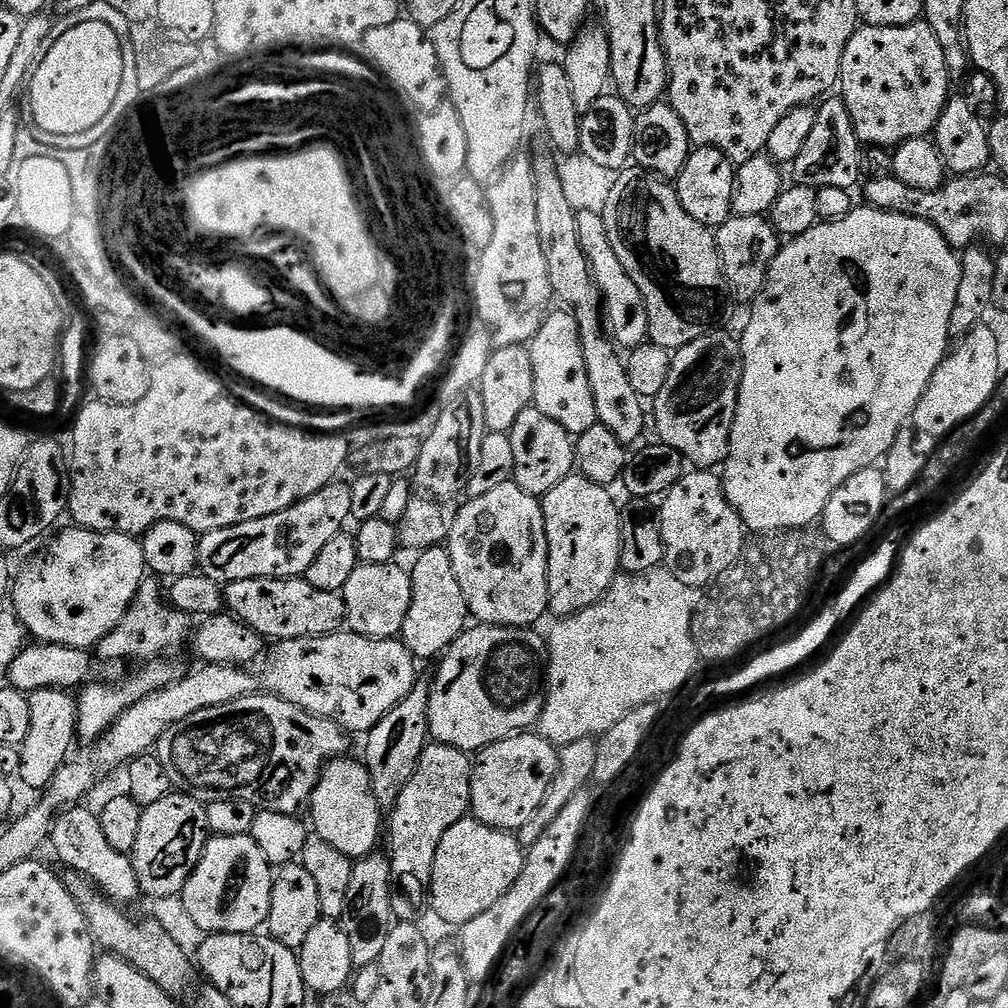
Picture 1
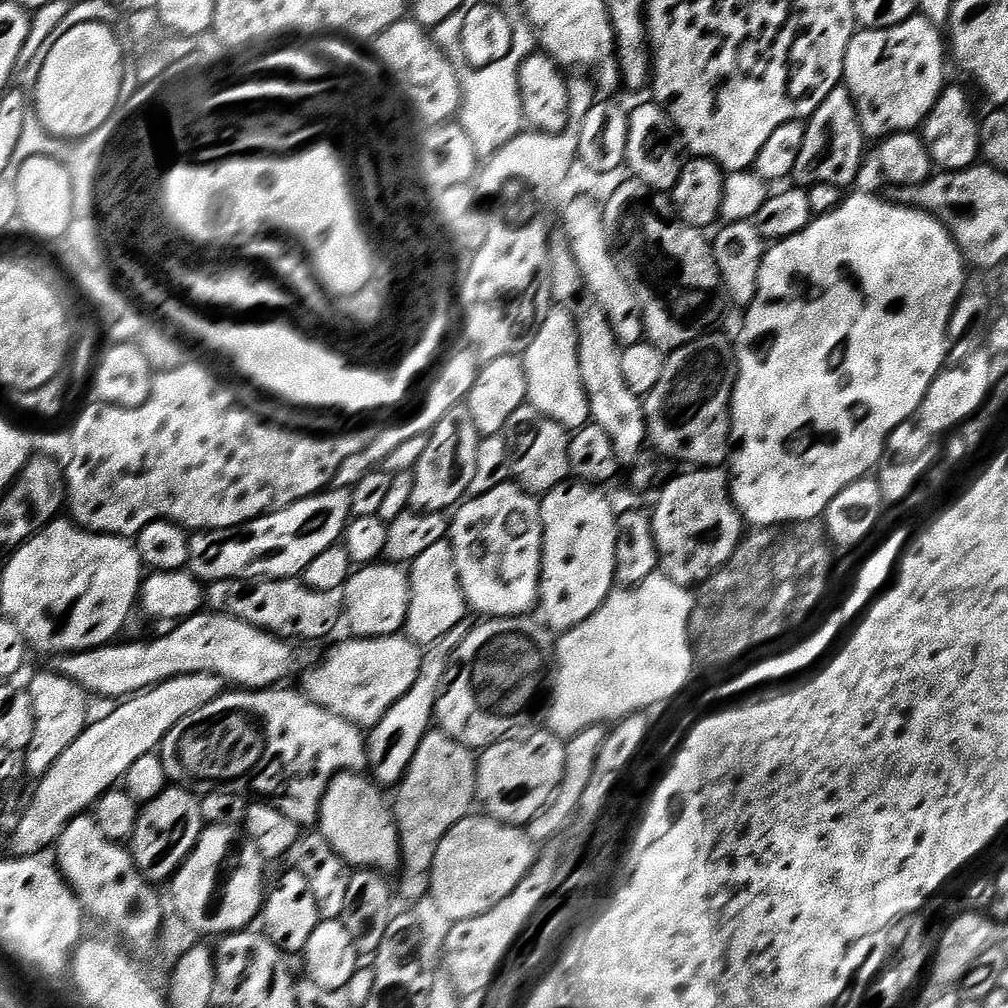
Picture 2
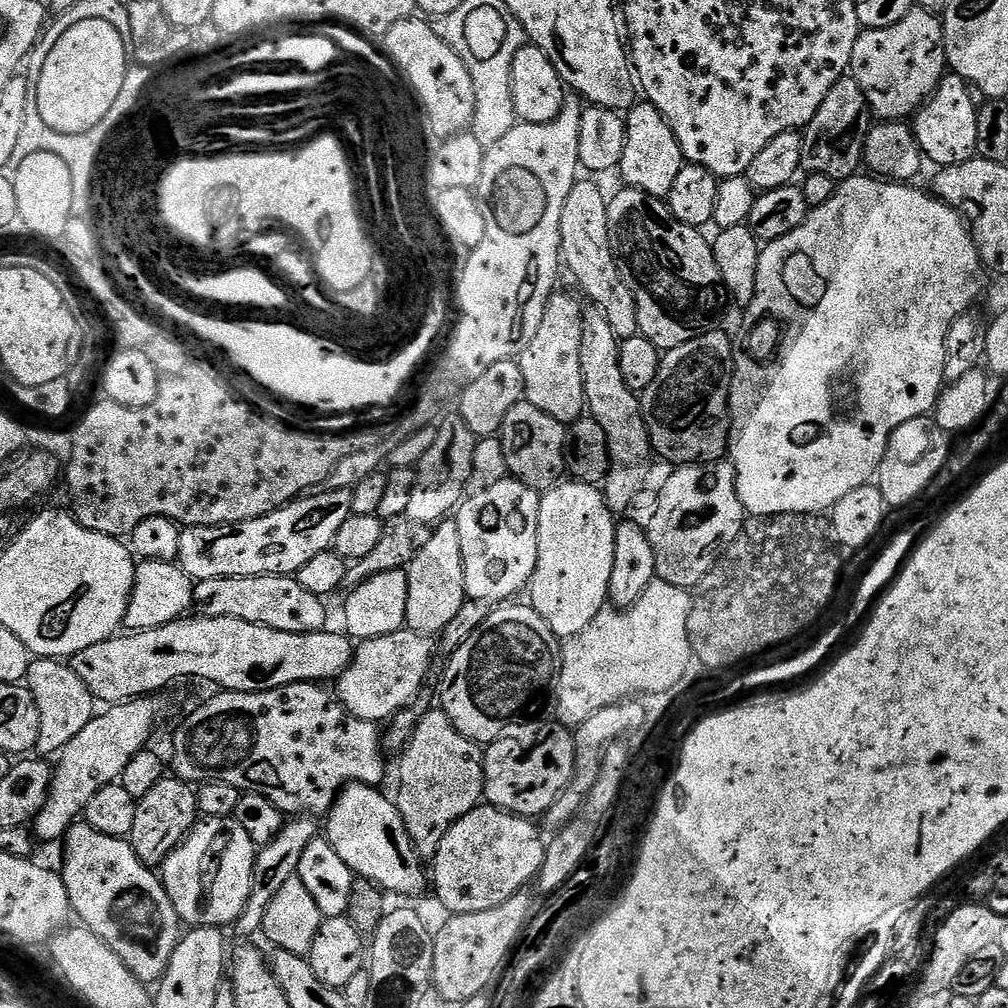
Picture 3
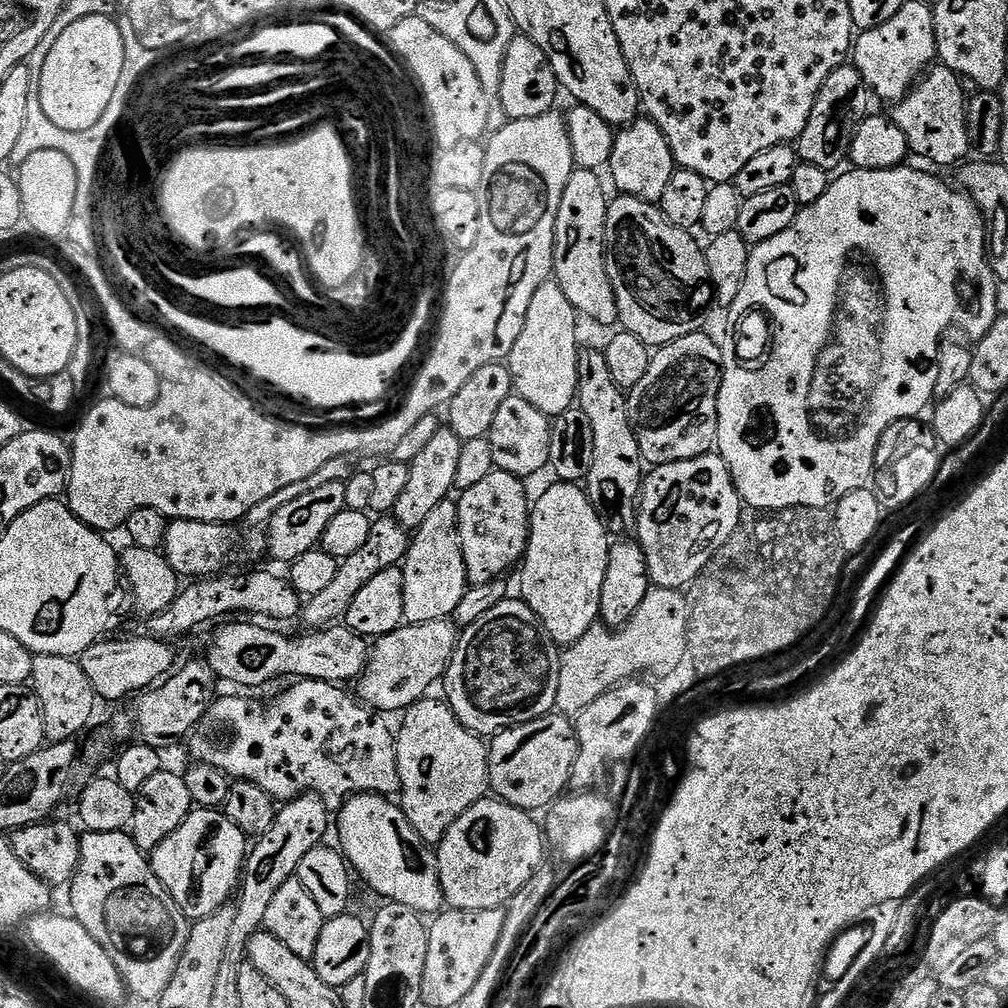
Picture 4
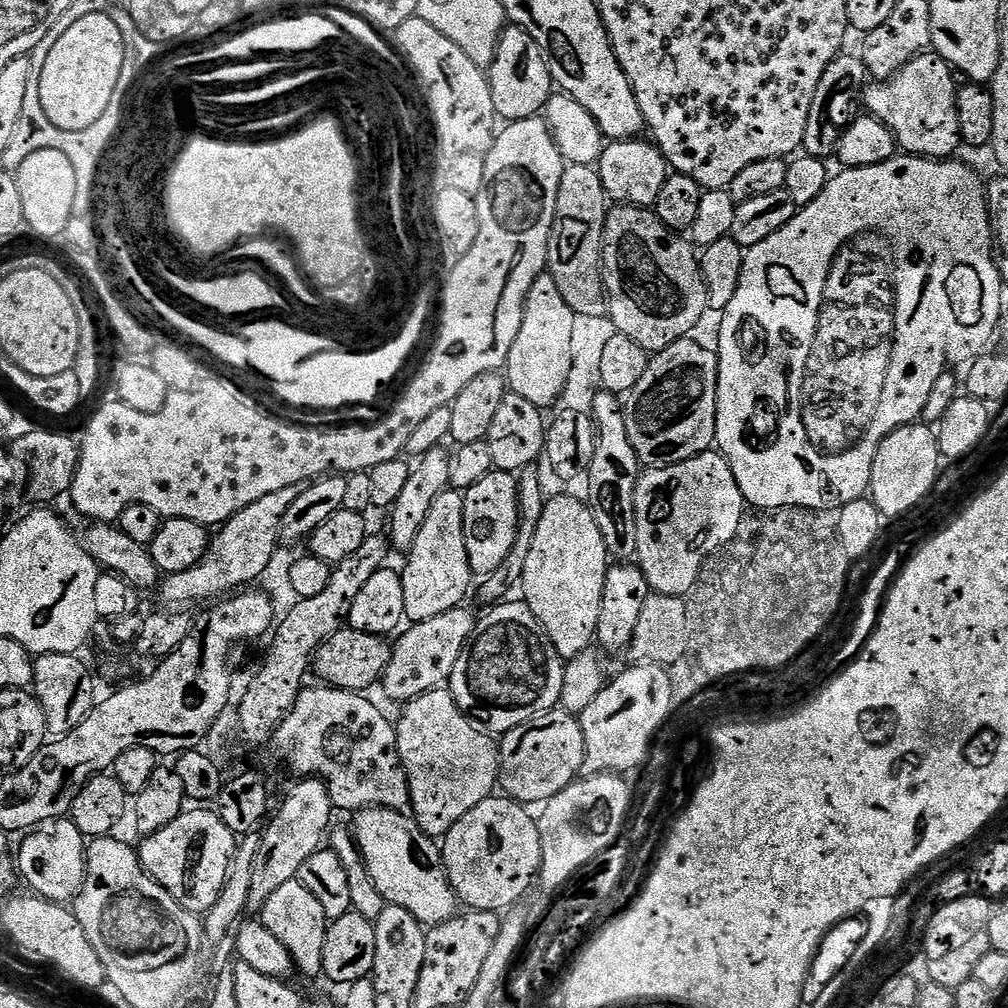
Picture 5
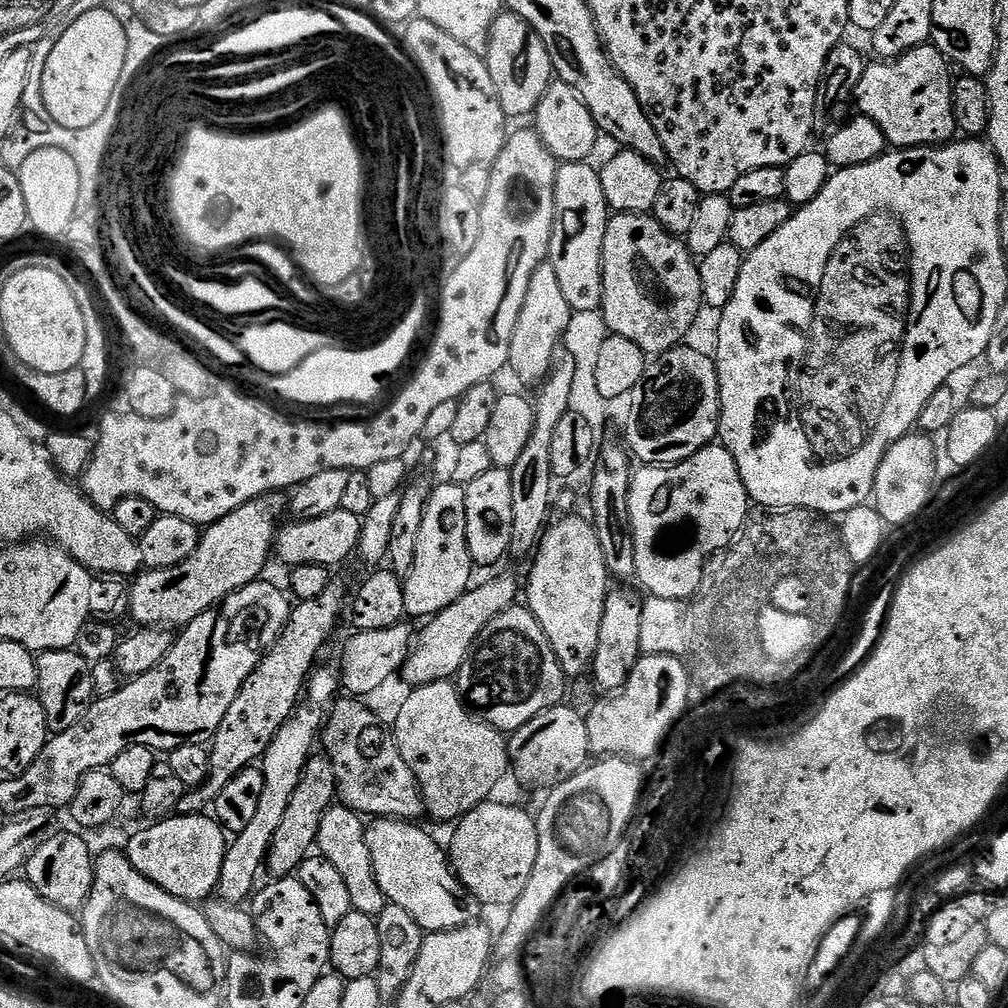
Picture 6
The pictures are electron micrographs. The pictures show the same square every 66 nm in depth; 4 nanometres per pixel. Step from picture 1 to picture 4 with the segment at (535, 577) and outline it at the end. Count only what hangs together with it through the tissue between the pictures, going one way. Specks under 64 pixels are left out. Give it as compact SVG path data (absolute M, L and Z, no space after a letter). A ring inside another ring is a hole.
M494 470L482 478L478 486L470 486L470 490L459 493L460 541L469 585L499 580L508 574L504 572L512 567L515 569L523 561L524 552L528 549L530 523L530 496L528 500L524 484L521 477Z

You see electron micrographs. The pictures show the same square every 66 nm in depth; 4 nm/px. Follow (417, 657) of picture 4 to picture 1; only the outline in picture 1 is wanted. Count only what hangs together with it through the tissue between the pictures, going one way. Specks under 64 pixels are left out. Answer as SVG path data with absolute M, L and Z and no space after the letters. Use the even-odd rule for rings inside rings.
M341 630L329 636L303 636L293 640L282 640L271 645L264 664L265 693L280 696L286 702L298 706L315 716L333 720L345 733L367 734L406 694L416 685L417 661L411 650L399 639L371 640L357 632Z

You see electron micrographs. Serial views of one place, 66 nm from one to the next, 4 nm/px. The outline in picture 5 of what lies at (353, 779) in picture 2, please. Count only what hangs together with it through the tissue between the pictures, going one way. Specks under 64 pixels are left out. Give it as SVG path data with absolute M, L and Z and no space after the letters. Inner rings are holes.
M361 808L355 813L354 820L356 820L356 844L364 855L364 868L368 871L373 886L380 891L381 901L402 906L402 910L410 910L416 921L425 926L441 924L457 915L456 892L450 886L444 869L441 845L433 837L427 836L407 811L395 808Z

